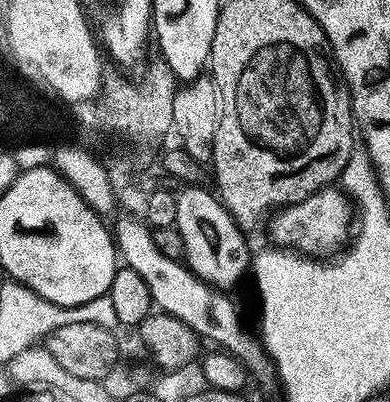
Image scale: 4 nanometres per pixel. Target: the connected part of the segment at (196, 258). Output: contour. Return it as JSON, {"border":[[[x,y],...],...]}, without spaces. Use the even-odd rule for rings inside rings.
{"border":[[[187,185],[178,190],[177,219],[174,227],[183,245],[183,259],[191,273],[220,291],[229,291],[251,265],[251,251],[247,249],[244,232],[222,201],[203,185]]]}

